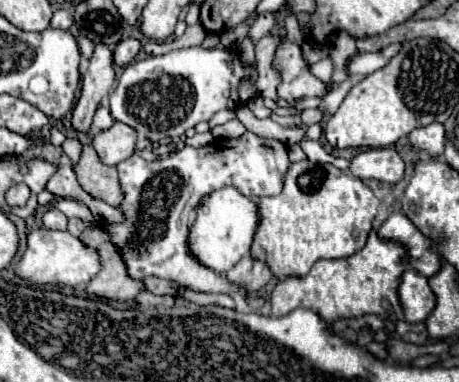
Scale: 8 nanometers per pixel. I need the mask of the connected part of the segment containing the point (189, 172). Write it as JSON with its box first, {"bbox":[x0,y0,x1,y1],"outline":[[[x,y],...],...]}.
{"bbox":[108,132,290,310],"outline":[[[244,132],[242,136],[232,138],[232,140],[220,140],[220,150],[218,150],[218,142],[214,142],[214,144],[206,144],[206,146],[198,146],[198,148],[184,146],[180,152],[176,152],[174,156],[168,156],[166,160],[146,162],[134,154],[128,160],[120,162],[116,166],[118,174],[120,174],[122,192],[124,192],[124,204],[120,206],[120,210],[126,214],[126,220],[122,224],[108,226],[108,230],[112,232],[112,240],[124,256],[128,274],[132,278],[146,278],[146,276],[166,278],[166,280],[178,282],[186,288],[192,288],[196,292],[242,294],[252,310],[260,310],[266,304],[262,298],[258,298],[256,294],[248,292],[246,288],[230,282],[224,274],[214,272],[212,268],[204,266],[200,260],[196,260],[190,254],[190,248],[188,248],[188,234],[190,234],[188,212],[192,208],[196,208],[204,196],[210,196],[214,190],[224,188],[224,186],[234,186],[240,194],[244,194],[252,200],[258,200],[260,196],[266,196],[266,194],[278,194],[282,190],[282,176],[288,170],[288,166],[290,166],[290,160],[286,154],[286,144],[276,140],[276,138],[256,136],[254,132]]]}

